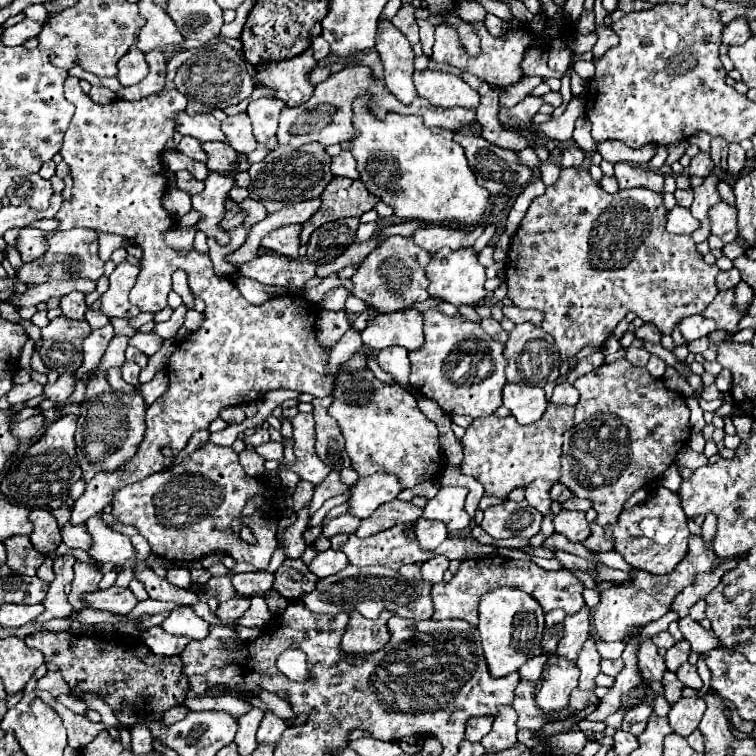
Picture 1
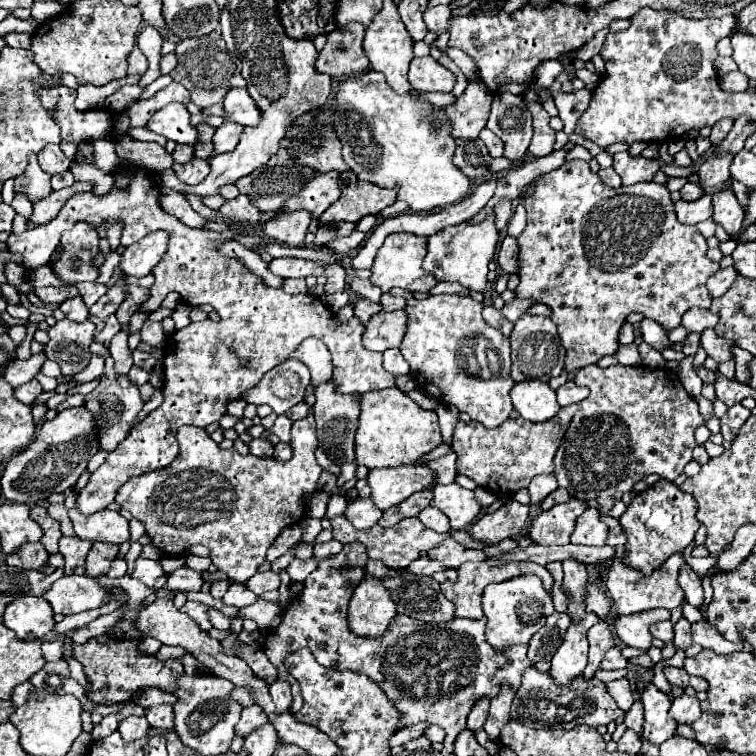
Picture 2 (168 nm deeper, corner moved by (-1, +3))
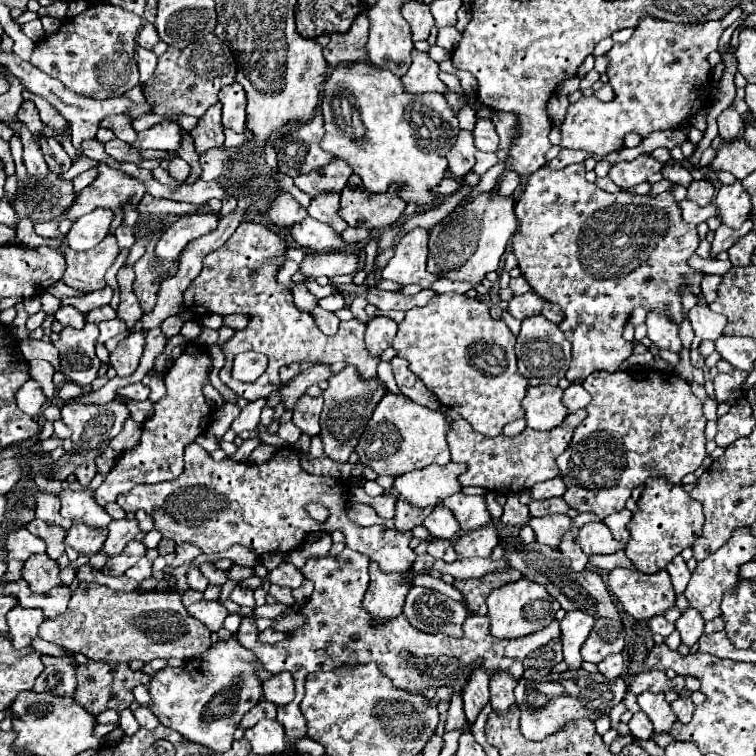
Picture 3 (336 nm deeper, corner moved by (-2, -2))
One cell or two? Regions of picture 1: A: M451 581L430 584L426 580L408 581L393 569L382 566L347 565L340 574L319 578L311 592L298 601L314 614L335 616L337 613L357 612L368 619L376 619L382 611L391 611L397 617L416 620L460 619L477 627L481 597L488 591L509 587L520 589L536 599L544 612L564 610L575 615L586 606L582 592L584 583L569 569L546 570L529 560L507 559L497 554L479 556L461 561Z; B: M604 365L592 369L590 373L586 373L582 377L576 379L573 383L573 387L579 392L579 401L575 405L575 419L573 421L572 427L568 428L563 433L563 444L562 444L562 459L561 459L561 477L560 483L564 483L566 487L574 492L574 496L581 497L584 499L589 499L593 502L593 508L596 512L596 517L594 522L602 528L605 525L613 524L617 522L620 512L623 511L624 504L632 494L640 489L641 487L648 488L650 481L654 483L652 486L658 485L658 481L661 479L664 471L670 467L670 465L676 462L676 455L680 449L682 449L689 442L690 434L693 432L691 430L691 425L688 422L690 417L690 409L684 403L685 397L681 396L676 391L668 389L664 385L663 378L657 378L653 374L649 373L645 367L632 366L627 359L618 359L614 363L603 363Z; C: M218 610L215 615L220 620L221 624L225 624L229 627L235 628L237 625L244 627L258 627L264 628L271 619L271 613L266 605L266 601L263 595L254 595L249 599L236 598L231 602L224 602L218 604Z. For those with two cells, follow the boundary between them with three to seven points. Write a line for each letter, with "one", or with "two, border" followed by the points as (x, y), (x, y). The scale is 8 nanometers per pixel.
A: two, border (432, 584), (430, 595), (434, 610), (431, 617)
B: one
C: two, border (250, 600), (247, 608), (238, 617), (237, 624)

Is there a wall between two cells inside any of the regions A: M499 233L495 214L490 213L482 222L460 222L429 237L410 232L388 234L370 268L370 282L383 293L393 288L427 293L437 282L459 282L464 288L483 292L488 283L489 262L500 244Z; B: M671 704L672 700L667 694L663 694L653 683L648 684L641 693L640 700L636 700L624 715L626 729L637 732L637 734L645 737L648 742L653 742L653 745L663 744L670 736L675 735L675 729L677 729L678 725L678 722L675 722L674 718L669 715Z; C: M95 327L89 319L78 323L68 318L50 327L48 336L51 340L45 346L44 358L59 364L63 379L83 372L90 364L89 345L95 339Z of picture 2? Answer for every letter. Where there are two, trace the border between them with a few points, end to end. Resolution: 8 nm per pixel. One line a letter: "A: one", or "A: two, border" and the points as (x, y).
A: two, border (427, 237), (427, 250), (421, 265), (438, 281)
B: two, border (640, 700), (643, 706), (641, 735)
C: one

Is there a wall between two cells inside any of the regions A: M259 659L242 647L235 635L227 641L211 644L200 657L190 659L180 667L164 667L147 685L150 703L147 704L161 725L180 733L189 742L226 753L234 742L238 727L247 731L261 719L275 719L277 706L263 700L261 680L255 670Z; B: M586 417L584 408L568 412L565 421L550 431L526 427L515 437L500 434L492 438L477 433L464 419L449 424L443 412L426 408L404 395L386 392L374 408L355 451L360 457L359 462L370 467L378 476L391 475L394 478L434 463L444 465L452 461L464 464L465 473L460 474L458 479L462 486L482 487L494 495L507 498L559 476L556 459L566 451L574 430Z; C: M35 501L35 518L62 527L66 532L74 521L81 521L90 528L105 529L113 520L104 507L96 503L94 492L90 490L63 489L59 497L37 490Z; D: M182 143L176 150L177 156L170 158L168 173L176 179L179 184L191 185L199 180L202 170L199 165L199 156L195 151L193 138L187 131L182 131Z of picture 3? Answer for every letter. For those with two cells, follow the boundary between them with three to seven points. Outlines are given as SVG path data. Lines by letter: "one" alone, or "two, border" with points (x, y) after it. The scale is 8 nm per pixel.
A: two, border (261, 698), (241, 717), (239, 726)
B: two, border (450, 424), (445, 438), (451, 460)
C: two, border (59, 497), (59, 512), (64, 517), (70, 518), (73, 521)
D: two, border (177, 156), (189, 167), (189, 173), (185, 181)

